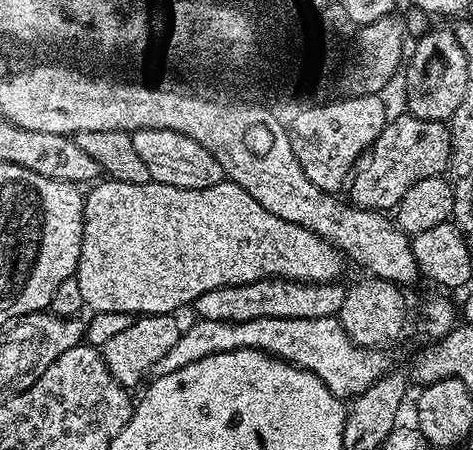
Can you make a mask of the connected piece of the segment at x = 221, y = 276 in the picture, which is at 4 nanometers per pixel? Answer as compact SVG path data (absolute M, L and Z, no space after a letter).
M110 179L100 180L92 184L86 190L83 202L83 238L81 239L81 259L79 267L75 270L74 280L79 281L79 297L85 304L101 313L131 313L127 315L146 315L148 313L170 313L182 305L190 306L205 291L213 291L217 287L226 285L244 285L254 281L266 281L268 279L282 279L285 281L306 281L313 285L325 285L340 280L343 273L345 257L343 253L335 249L326 239L318 237L311 230L307 230L297 223L286 222L279 219L273 212L267 211L249 191L245 191L232 181L221 180L213 187L204 189L182 189L172 185L162 185L159 181L150 180L146 185L137 183L125 183L124 181L113 181Z

